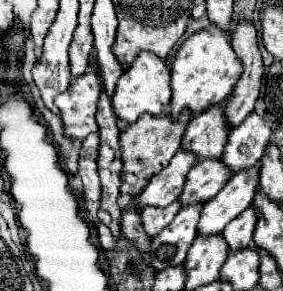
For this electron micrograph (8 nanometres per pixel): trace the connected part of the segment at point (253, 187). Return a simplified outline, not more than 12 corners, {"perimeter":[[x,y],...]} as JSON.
{"perimeter":[[260,166],[236,172],[204,204],[200,234],[218,234],[258,190]]}

